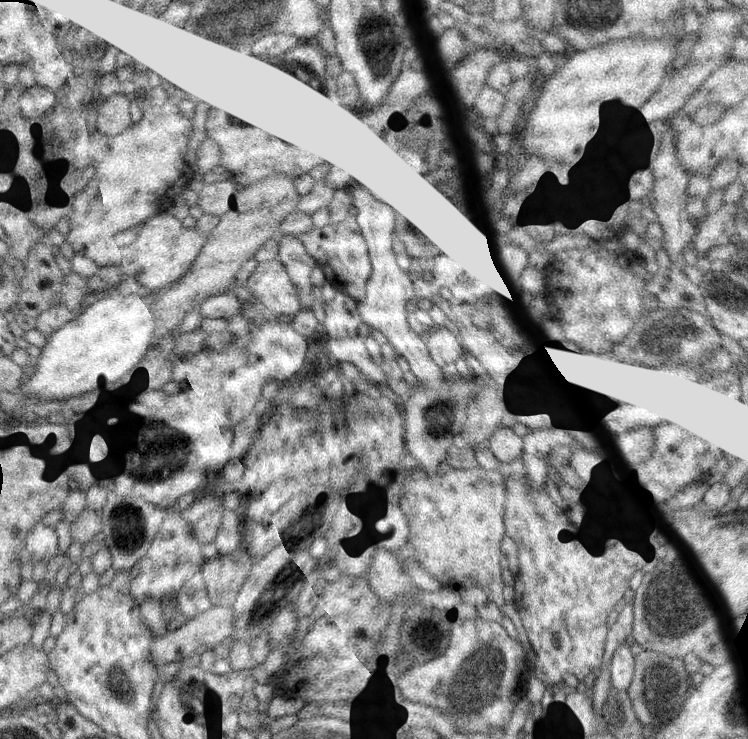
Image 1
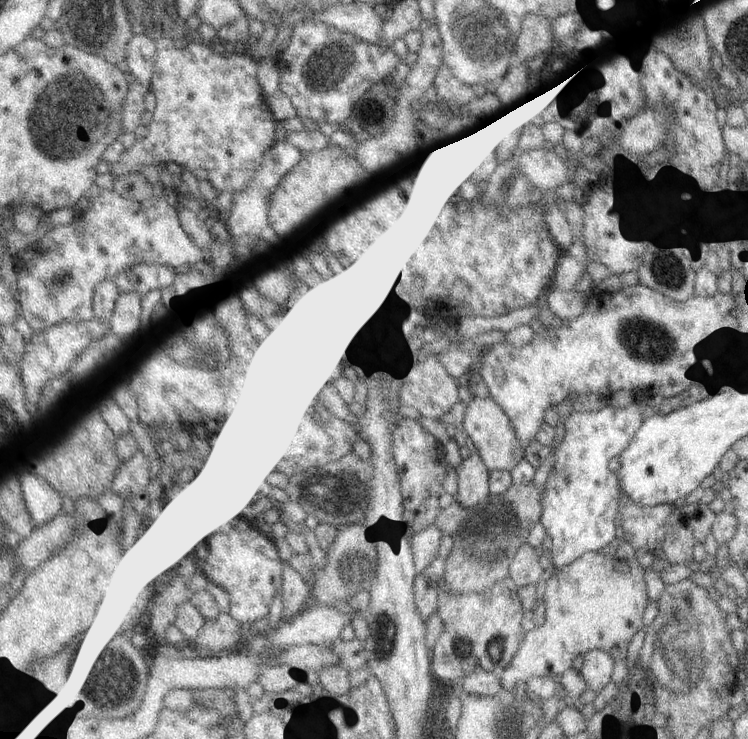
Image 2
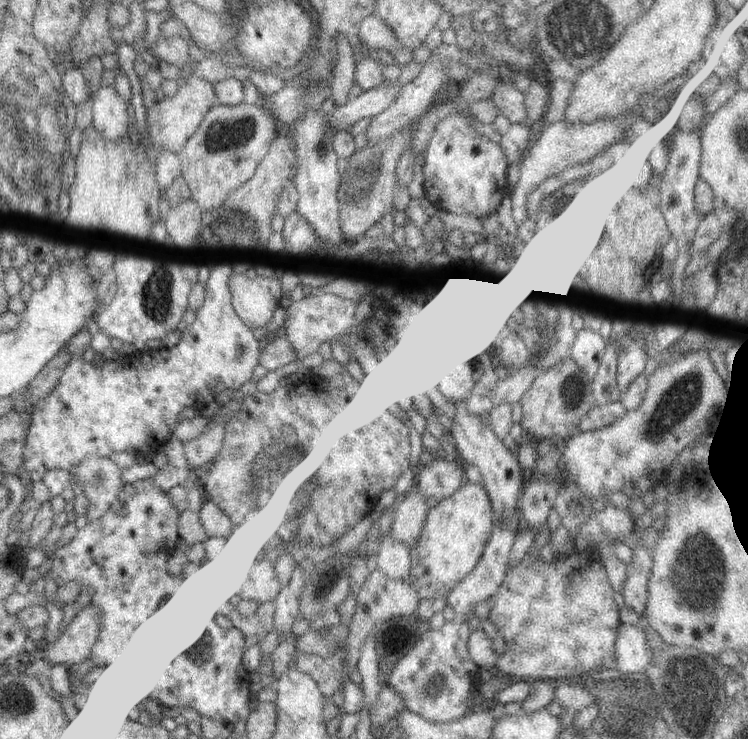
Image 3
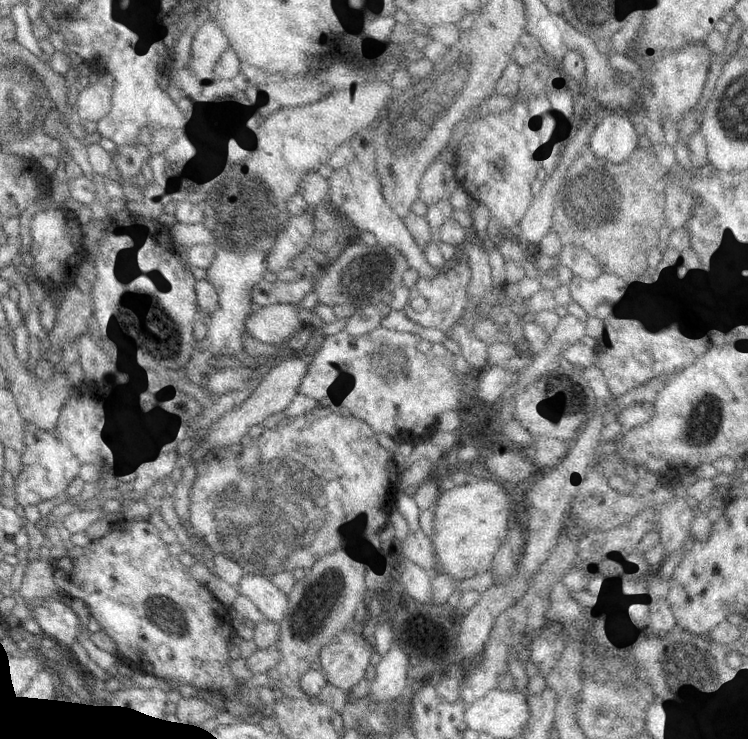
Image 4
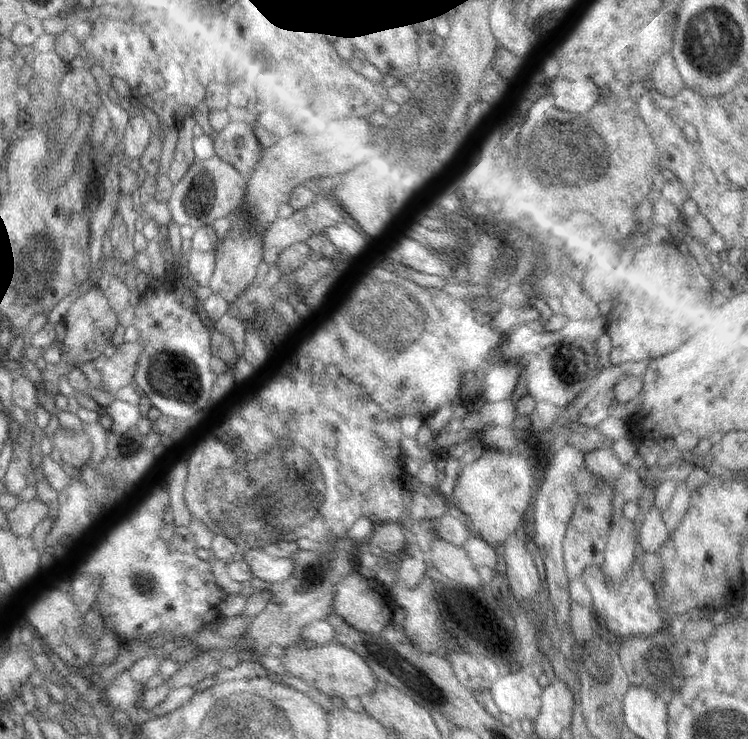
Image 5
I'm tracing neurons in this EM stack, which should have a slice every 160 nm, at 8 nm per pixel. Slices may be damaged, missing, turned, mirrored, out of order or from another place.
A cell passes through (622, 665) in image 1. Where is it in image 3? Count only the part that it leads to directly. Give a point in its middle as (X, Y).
(633, 654)

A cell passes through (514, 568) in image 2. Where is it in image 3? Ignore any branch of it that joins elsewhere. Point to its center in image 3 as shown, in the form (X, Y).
(183, 224)

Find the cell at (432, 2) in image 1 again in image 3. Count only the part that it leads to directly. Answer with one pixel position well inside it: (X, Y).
(372, 33)

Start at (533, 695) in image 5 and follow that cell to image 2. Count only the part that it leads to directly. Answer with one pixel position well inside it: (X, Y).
(218, 7)

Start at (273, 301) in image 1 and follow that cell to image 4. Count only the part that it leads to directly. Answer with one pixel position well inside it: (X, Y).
(274, 324)

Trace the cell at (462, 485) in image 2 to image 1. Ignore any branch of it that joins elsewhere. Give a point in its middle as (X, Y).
(299, 265)

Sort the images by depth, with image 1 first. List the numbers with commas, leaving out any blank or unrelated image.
1, 2, 3, 4, 5

